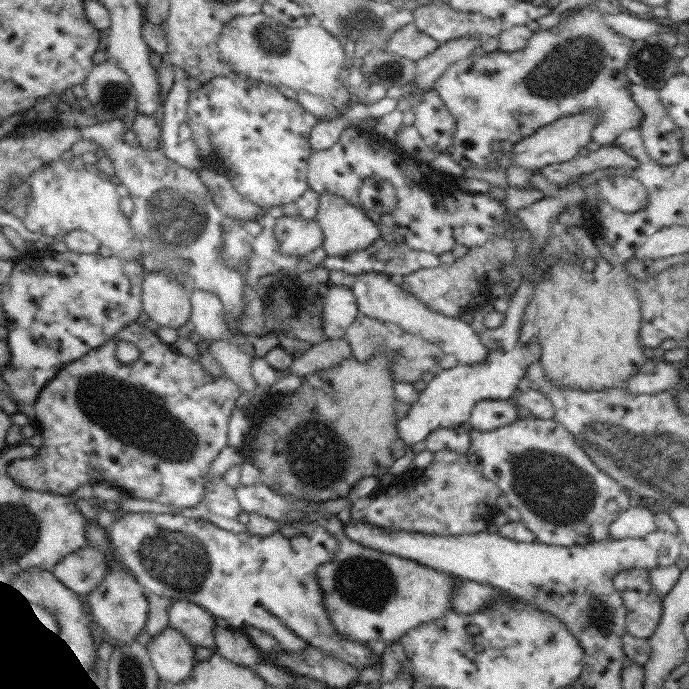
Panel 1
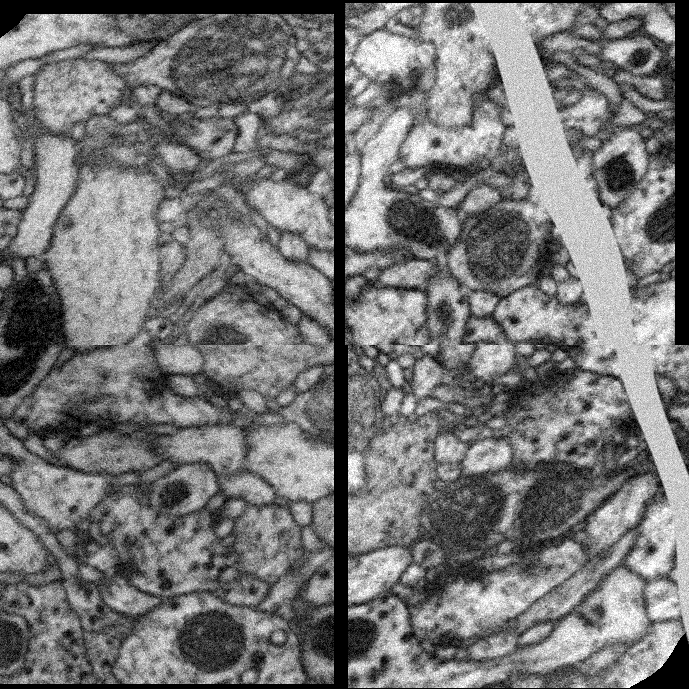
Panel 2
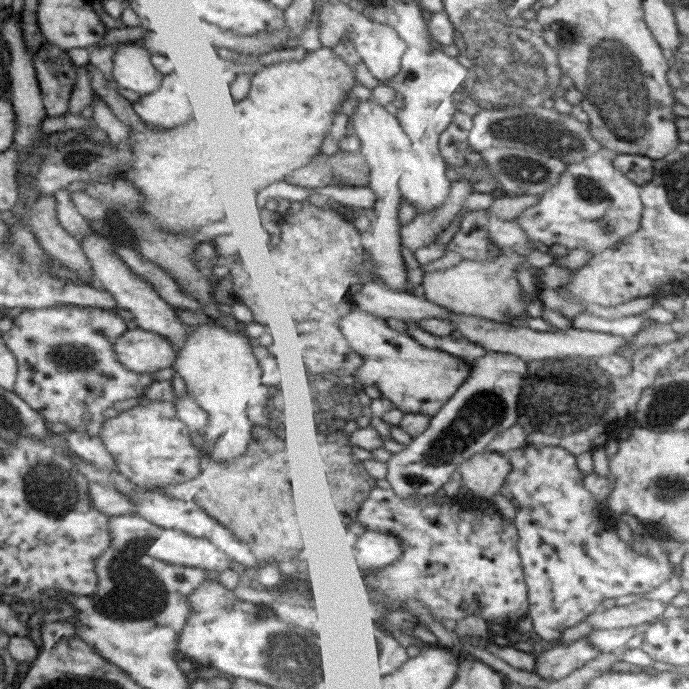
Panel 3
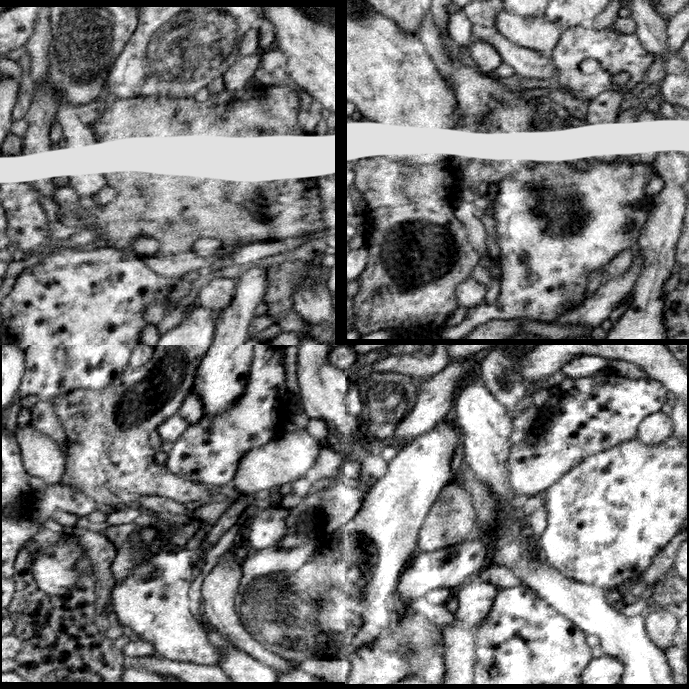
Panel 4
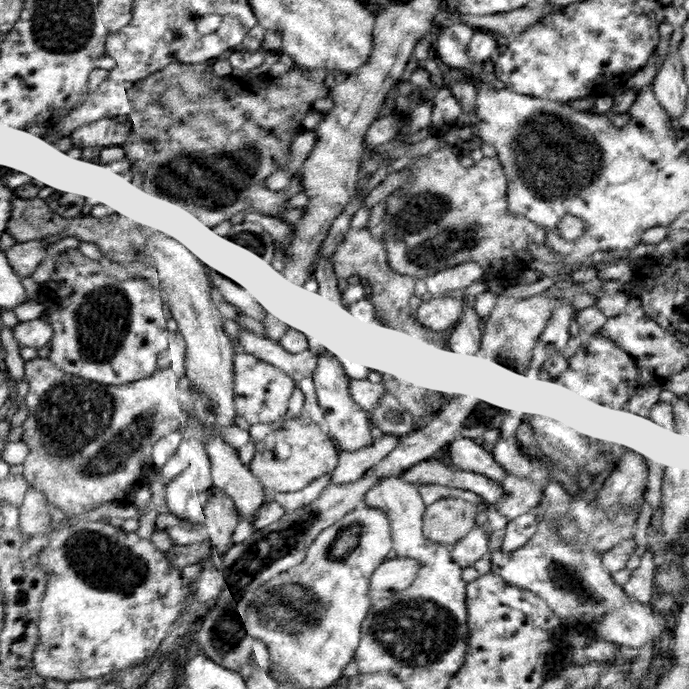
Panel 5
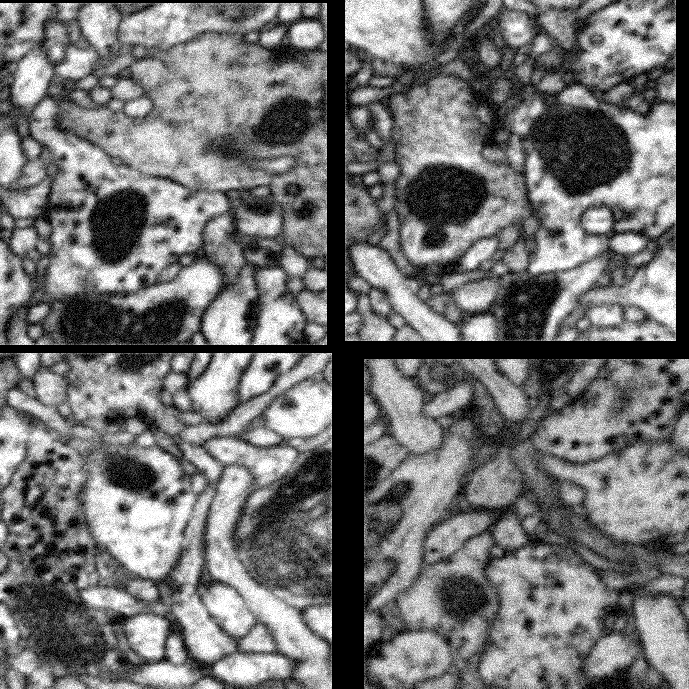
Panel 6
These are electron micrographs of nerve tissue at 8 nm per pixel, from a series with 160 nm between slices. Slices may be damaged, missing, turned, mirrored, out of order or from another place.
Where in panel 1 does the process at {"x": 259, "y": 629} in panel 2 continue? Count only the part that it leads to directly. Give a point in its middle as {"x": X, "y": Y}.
{"x": 521, "y": 656}

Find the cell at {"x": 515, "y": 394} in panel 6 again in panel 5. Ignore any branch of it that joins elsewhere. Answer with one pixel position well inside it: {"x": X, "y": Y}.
{"x": 465, "y": 455}

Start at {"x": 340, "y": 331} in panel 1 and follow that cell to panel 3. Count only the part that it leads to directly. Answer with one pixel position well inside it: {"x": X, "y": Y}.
{"x": 415, "y": 379}

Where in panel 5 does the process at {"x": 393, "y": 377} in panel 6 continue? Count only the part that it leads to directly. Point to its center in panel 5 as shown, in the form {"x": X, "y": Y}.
{"x": 421, "y": 636}

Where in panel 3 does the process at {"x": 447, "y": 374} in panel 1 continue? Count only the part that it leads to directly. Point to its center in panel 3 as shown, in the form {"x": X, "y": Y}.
{"x": 222, "y": 376}

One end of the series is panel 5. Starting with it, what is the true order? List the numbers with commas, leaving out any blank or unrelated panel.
5, 6, 4, 2, 3, 1

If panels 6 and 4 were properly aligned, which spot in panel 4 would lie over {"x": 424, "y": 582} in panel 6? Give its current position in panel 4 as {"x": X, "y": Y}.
{"x": 391, "y": 640}

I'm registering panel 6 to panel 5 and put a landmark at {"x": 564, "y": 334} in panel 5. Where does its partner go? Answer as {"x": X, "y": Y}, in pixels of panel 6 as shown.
{"x": 580, "y": 320}

